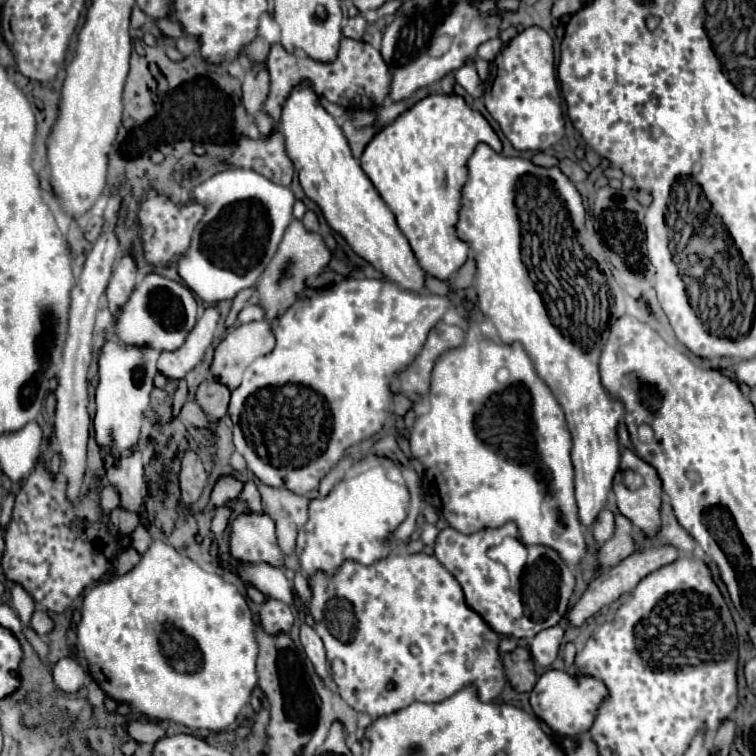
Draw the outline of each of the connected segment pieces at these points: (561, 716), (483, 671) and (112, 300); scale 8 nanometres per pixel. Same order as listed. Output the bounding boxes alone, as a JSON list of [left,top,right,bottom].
[[529,670,607,738],[309,552,507,718],[107,258,137,320]]

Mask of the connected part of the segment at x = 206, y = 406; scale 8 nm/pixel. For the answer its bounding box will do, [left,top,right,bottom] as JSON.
[197,380,231,420]

